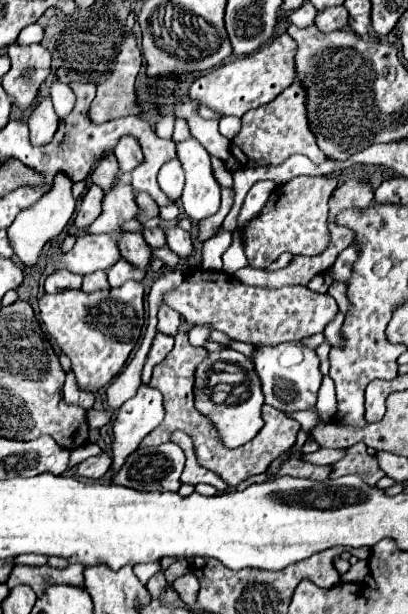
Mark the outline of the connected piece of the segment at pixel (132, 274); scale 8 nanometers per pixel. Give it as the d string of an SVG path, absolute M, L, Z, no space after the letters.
M119 259L111 269L109 269L109 285L111 287L121 287L125 281L141 281L145 277L145 269L133 267L125 259Z

